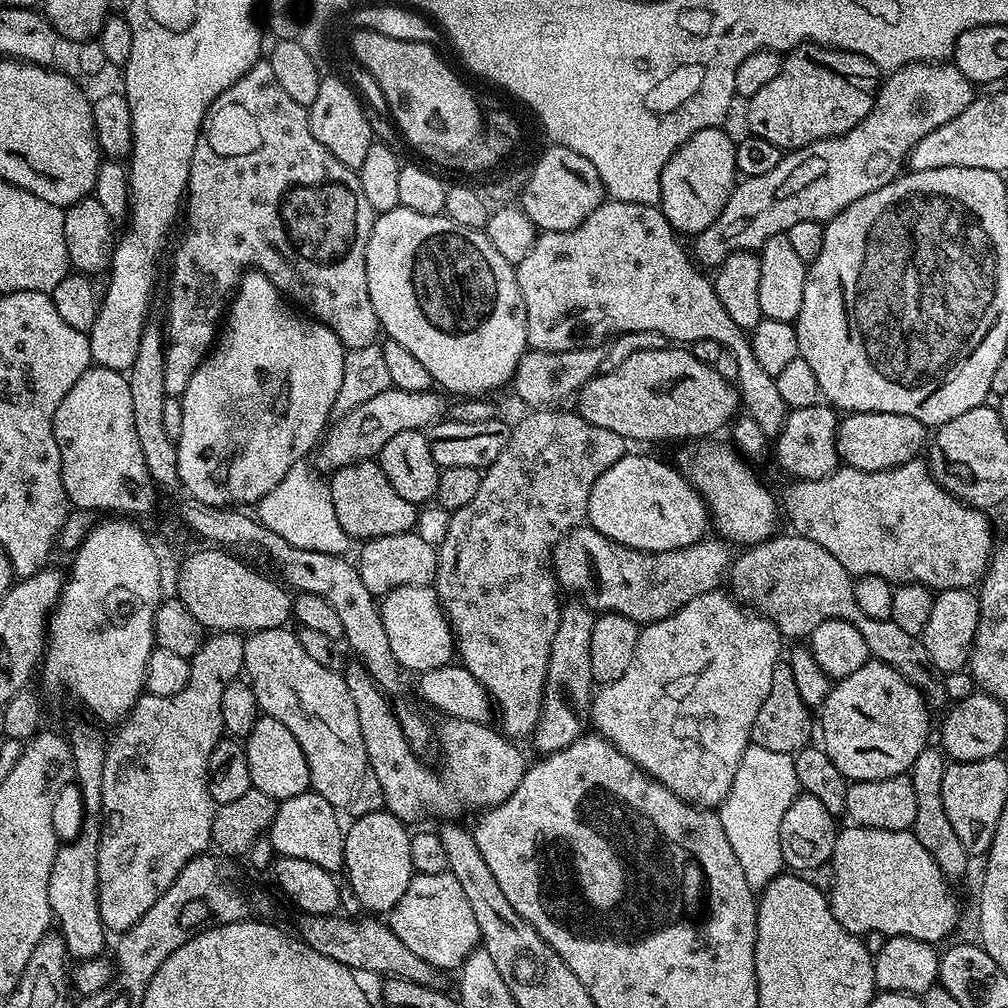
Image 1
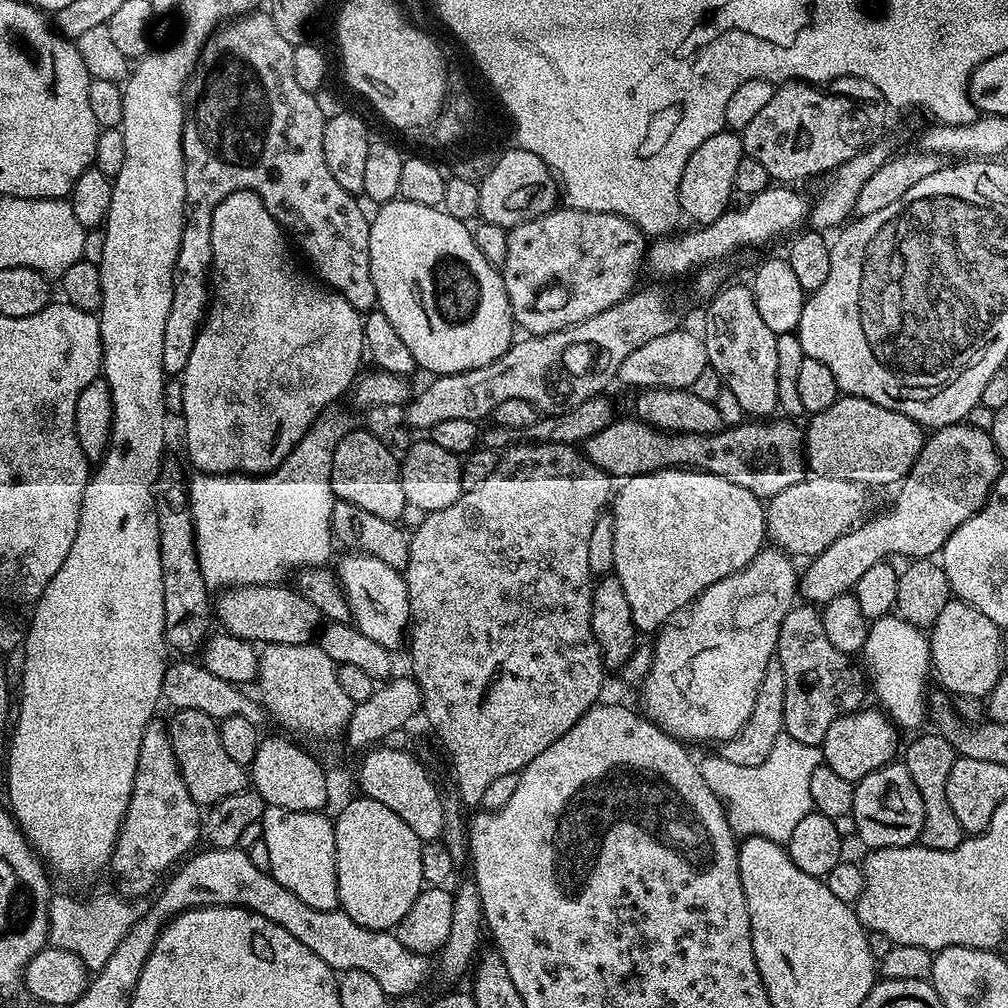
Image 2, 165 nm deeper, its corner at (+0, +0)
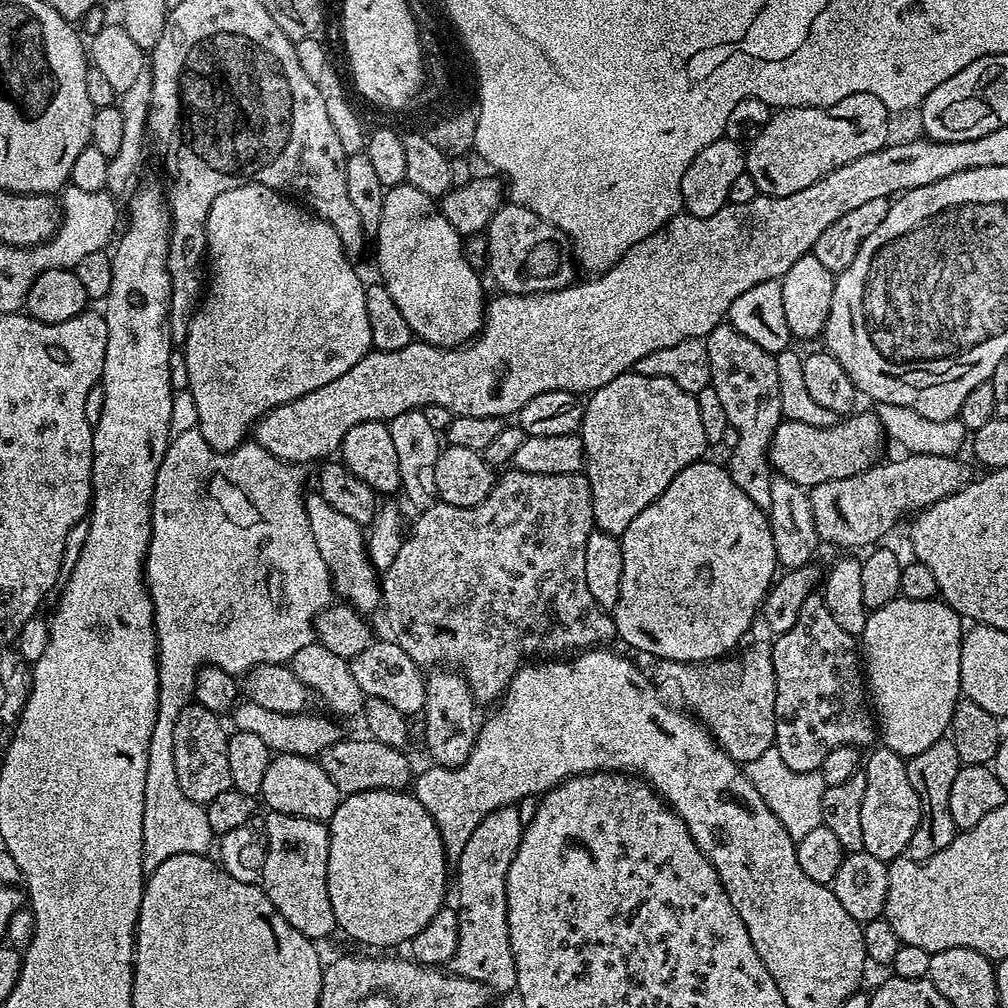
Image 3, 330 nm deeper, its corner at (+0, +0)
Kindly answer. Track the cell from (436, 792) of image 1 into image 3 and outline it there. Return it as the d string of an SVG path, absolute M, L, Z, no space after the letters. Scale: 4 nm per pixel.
M507 804L494 810L474 826L474 834L466 842L462 854L454 861L454 888L456 884L456 913L458 914L458 950L454 950L450 961L451 975L470 978L474 982L482 982L493 993L516 990L516 971L514 970L514 954L510 950L510 926L506 914L506 874L510 870L510 862L514 862L514 854L518 854L518 846L522 842L525 817L520 817L521 809L515 804Z

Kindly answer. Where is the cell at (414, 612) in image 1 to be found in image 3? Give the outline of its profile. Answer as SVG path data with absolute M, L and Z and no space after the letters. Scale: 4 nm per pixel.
M319 494L305 495L304 509L310 522L310 530L314 534L314 546L318 546L322 562L326 562L335 595L361 614L369 614L375 608L377 611L382 604L382 593L378 572L366 543L365 529L354 522L354 518L346 518L342 510L334 510L334 506L330 506L330 502L326 502L326 498Z

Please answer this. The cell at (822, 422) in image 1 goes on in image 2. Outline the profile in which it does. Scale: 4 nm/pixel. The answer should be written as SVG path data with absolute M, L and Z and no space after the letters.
M638 418L631 419L613 419L582 444L588 460L613 478L641 476L643 472L654 472L657 468L691 468L697 472L718 474L718 478L726 478L726 482L734 482L734 486L742 486L742 490L750 490L750 494L761 498L782 494L786 486L794 486L806 478L804 433L801 425L788 421L791 419L744 422L748 424L725 427L708 436L693 432L665 432Z

